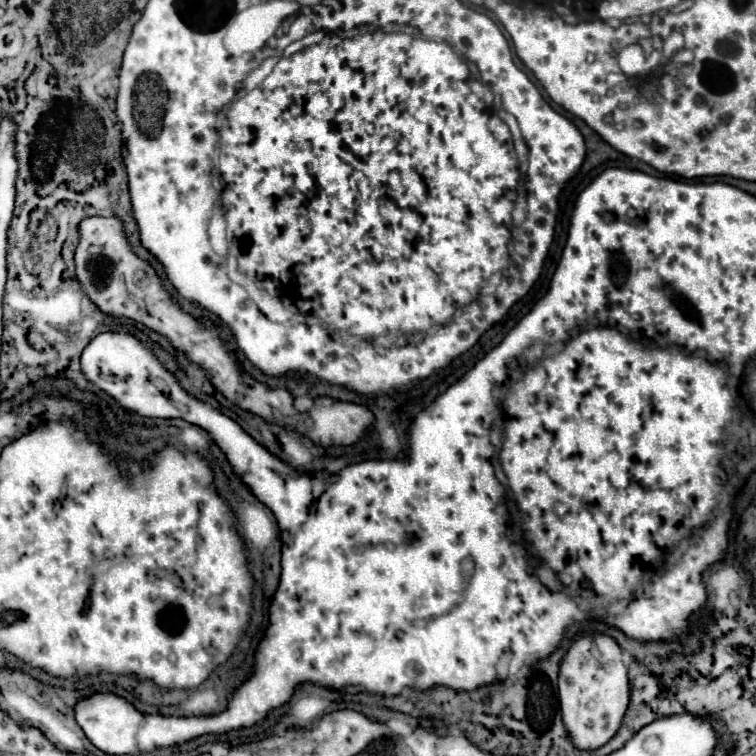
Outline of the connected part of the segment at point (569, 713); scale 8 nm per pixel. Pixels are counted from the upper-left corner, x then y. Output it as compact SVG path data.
M578 634L574 636L568 652L560 660L557 681L559 706L562 718L570 732L572 742L578 748L600 748L620 728L622 716L628 708L630 686L628 668L624 664L624 652L612 636L606 634Z

